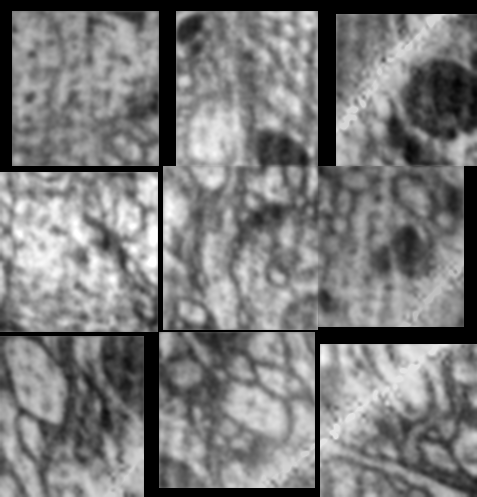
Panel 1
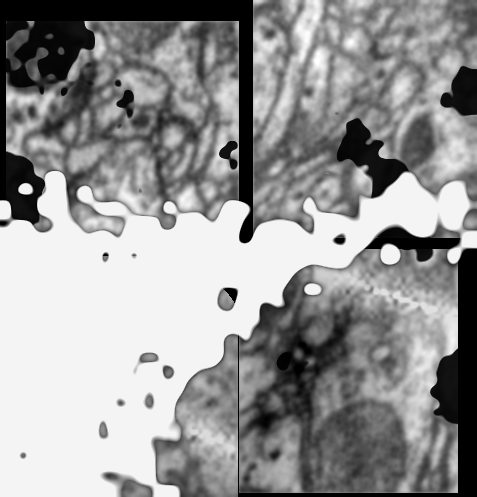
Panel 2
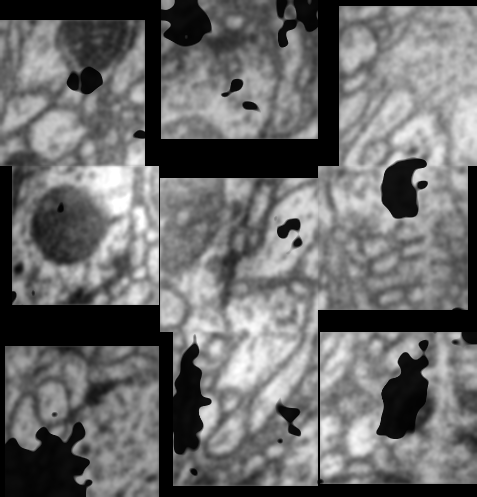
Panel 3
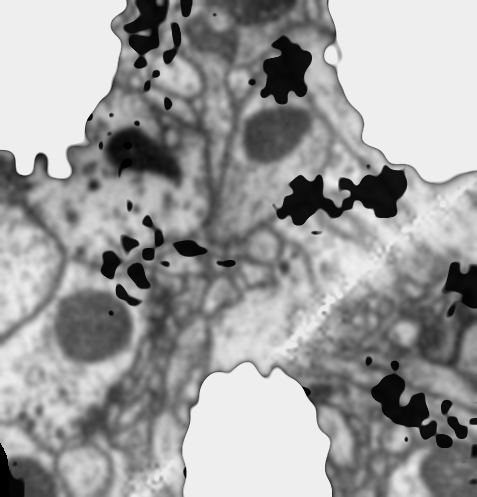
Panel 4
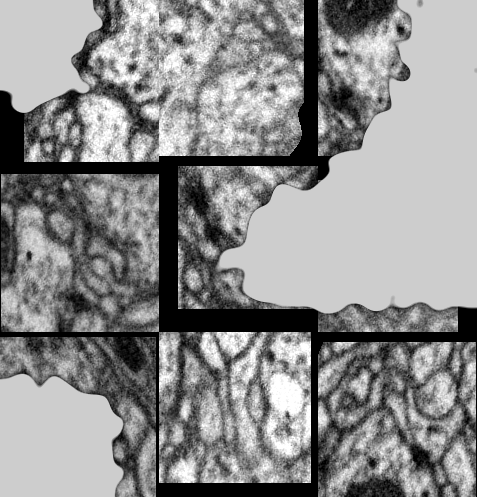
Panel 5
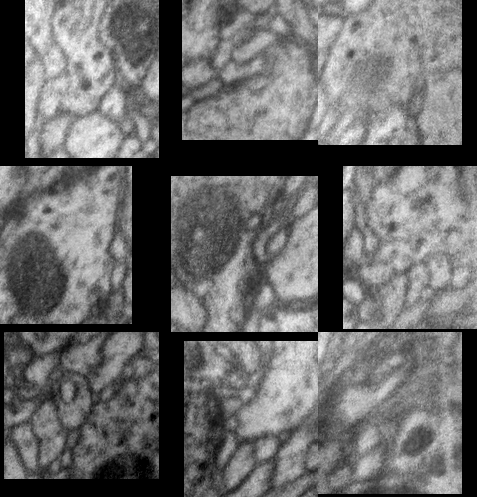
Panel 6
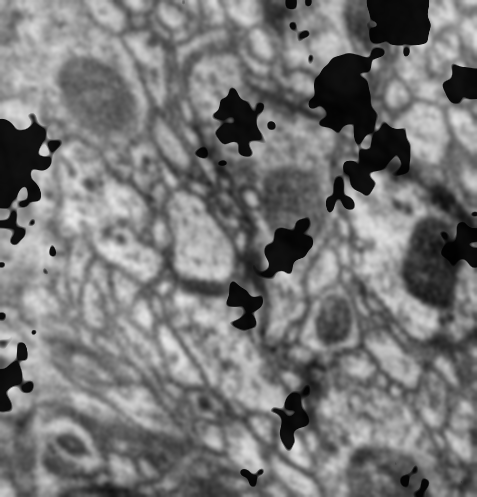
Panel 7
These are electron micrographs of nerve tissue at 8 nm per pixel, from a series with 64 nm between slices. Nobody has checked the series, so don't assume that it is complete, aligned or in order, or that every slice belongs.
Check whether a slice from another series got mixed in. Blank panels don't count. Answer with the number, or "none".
4

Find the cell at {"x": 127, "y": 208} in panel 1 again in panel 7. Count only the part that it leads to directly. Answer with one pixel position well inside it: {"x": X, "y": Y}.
{"x": 432, "y": 410}

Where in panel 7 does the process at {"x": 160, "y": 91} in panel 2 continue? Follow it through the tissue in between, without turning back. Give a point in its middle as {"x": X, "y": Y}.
{"x": 324, "y": 270}

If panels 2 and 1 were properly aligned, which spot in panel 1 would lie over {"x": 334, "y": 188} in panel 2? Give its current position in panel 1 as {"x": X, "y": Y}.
{"x": 337, "y": 486}

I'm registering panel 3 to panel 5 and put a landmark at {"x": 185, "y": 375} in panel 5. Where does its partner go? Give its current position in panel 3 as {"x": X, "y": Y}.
{"x": 281, "y": 112}

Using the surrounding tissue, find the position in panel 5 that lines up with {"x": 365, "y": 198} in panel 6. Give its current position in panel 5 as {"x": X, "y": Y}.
{"x": 254, "y": 353}

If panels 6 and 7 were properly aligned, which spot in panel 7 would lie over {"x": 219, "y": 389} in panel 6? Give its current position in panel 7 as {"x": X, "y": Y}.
{"x": 303, "y": 362}

